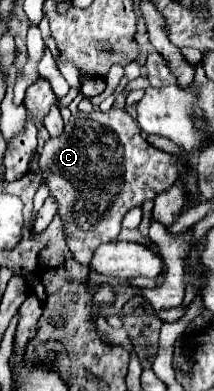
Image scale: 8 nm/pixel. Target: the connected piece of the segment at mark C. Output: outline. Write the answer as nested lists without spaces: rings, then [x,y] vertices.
[[[111,106],[109,112],[75,112],[65,122],[63,134],[45,142],[39,156],[39,172],[41,182],[49,188],[49,196],[57,202],[67,246],[75,262],[83,266],[91,260],[95,246],[117,240],[127,210],[153,200],[175,184],[179,176],[171,154],[155,150],[141,136],[139,124],[119,106]]]

